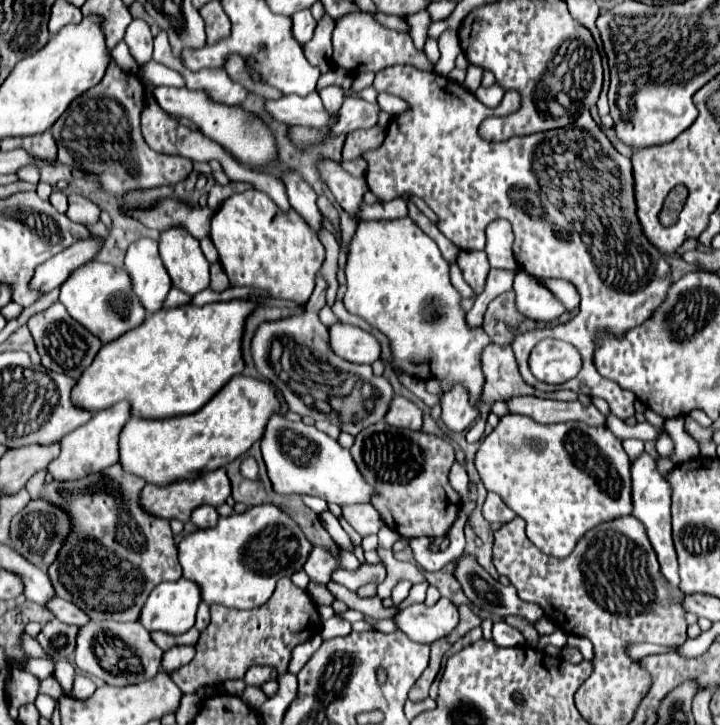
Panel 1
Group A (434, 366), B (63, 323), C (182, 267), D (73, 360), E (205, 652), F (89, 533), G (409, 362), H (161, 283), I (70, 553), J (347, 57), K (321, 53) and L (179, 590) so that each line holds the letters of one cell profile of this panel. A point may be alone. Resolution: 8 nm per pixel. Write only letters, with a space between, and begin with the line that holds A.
A G
B D
C
E
F I
H
J
K
L

